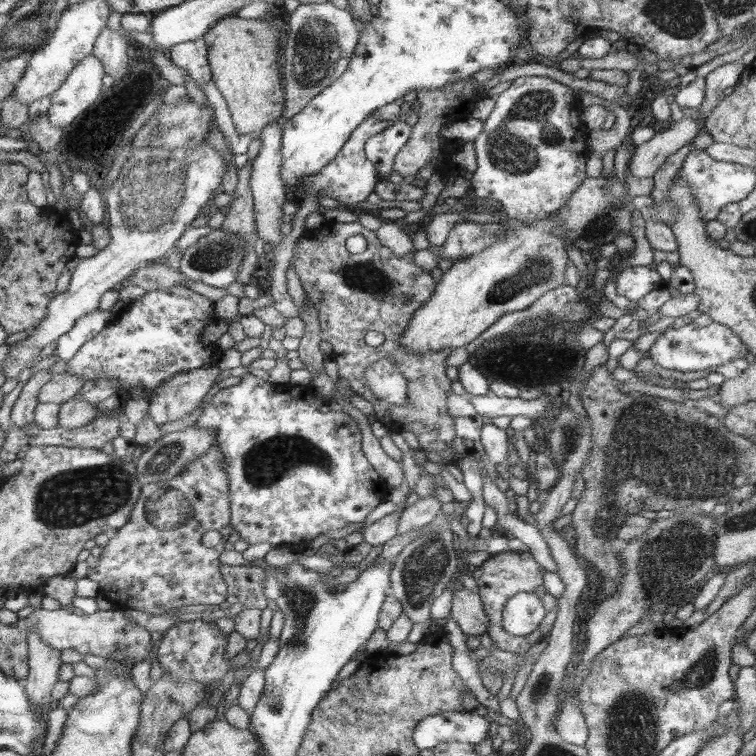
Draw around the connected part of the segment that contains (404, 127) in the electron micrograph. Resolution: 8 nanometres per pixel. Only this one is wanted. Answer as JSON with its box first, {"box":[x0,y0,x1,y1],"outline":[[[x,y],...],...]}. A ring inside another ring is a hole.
{"box":[365,121,413,180],"outline":[[[396,121],[392,126],[388,125],[380,134],[367,138],[365,155],[376,167],[377,175],[381,180],[387,180],[393,172],[397,154],[404,148],[412,132],[413,126]]]}

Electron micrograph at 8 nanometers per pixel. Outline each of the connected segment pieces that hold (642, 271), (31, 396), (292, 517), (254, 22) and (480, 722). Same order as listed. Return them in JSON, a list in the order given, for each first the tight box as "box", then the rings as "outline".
[{"box":[615,266,660,302],"outline":[[[631,266],[620,271],[615,278],[617,293],[638,302],[650,290],[658,289],[660,273],[650,270],[650,266]]]},{"box":[12,369,51,426],"outline":[[[42,369],[34,377],[30,377],[12,406],[12,426],[26,426],[35,419],[35,408],[39,403],[38,393],[51,378],[48,369]]]},{"box":[195,372,388,552],"outline":[[[247,372],[241,376],[240,383],[226,388],[220,389],[210,403],[204,409],[204,413],[198,417],[195,422],[200,428],[213,428],[217,434],[217,440],[214,444],[218,444],[218,449],[224,457],[224,471],[228,472],[228,485],[230,485],[230,523],[241,538],[246,540],[250,546],[260,544],[260,542],[268,542],[271,548],[279,548],[287,546],[291,550],[299,550],[303,552],[309,542],[314,538],[318,538],[320,534],[326,534],[331,530],[340,530],[352,524],[364,525],[364,521],[368,515],[376,509],[378,504],[388,501],[388,486],[384,480],[380,480],[378,472],[374,471],[370,462],[366,459],[362,452],[362,434],[357,420],[348,415],[346,412],[337,412],[329,407],[329,403],[316,395],[312,386],[292,386],[275,384],[268,379],[260,379],[251,373]]]},{"box":[204,14,284,136],"outline":[[[275,14],[261,19],[244,20],[236,15],[222,18],[204,37],[208,46],[207,61],[211,80],[226,100],[233,123],[241,135],[258,136],[270,123],[278,121],[284,108],[284,90],[278,78],[280,64],[276,64]]]},{"box":[417,711,488,748],"outline":[[[448,711],[428,717],[417,732],[418,744],[424,748],[438,748],[443,741],[476,744],[488,738],[488,718],[470,711]]]}]

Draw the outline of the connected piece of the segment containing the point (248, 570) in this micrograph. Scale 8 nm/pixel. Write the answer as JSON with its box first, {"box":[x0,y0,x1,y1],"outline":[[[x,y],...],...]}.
{"box":[221,564,268,610],"outline":[[[221,564],[221,574],[228,586],[227,601],[230,604],[242,603],[245,609],[267,610],[268,599],[262,592],[262,579],[266,577],[264,568],[248,566],[228,566]]]}

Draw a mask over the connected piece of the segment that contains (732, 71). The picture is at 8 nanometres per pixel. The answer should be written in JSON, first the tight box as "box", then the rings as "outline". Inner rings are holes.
{"box":[699,60,746,118],"outline":[[[742,60],[725,63],[717,67],[705,77],[704,102],[699,107],[699,112],[704,118],[708,117],[716,105],[720,103],[722,91],[730,86],[735,86],[744,72],[746,64]]]}

